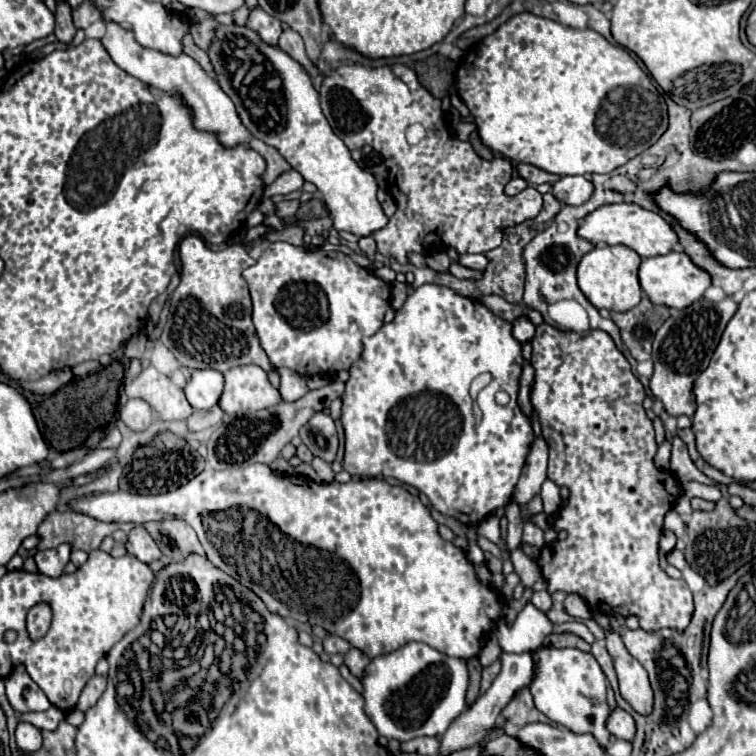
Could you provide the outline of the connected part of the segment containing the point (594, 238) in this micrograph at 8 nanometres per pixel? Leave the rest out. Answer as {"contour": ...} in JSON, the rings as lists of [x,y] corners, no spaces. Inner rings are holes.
{"contour":[[[625,202],[599,206],[599,210],[593,210],[591,214],[587,214],[587,218],[583,218],[583,222],[579,224],[577,234],[581,238],[585,238],[587,242],[591,242],[593,246],[599,246],[599,244],[609,244],[609,246],[623,244],[623,246],[635,250],[641,258],[667,254],[677,244],[675,232],[671,230],[671,226],[657,212],[645,210],[645,208],[637,206],[637,204],[625,204]]]}

